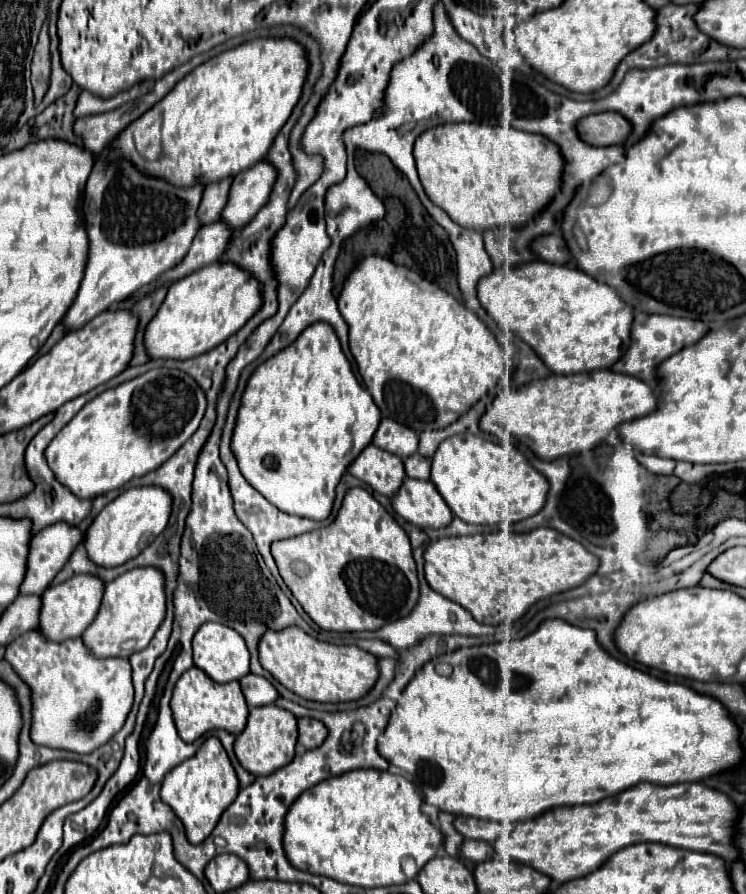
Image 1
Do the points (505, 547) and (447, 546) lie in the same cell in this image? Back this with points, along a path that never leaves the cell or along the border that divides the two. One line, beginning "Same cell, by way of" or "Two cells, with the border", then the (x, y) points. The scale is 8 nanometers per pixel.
Same cell, by way of (486, 550)

